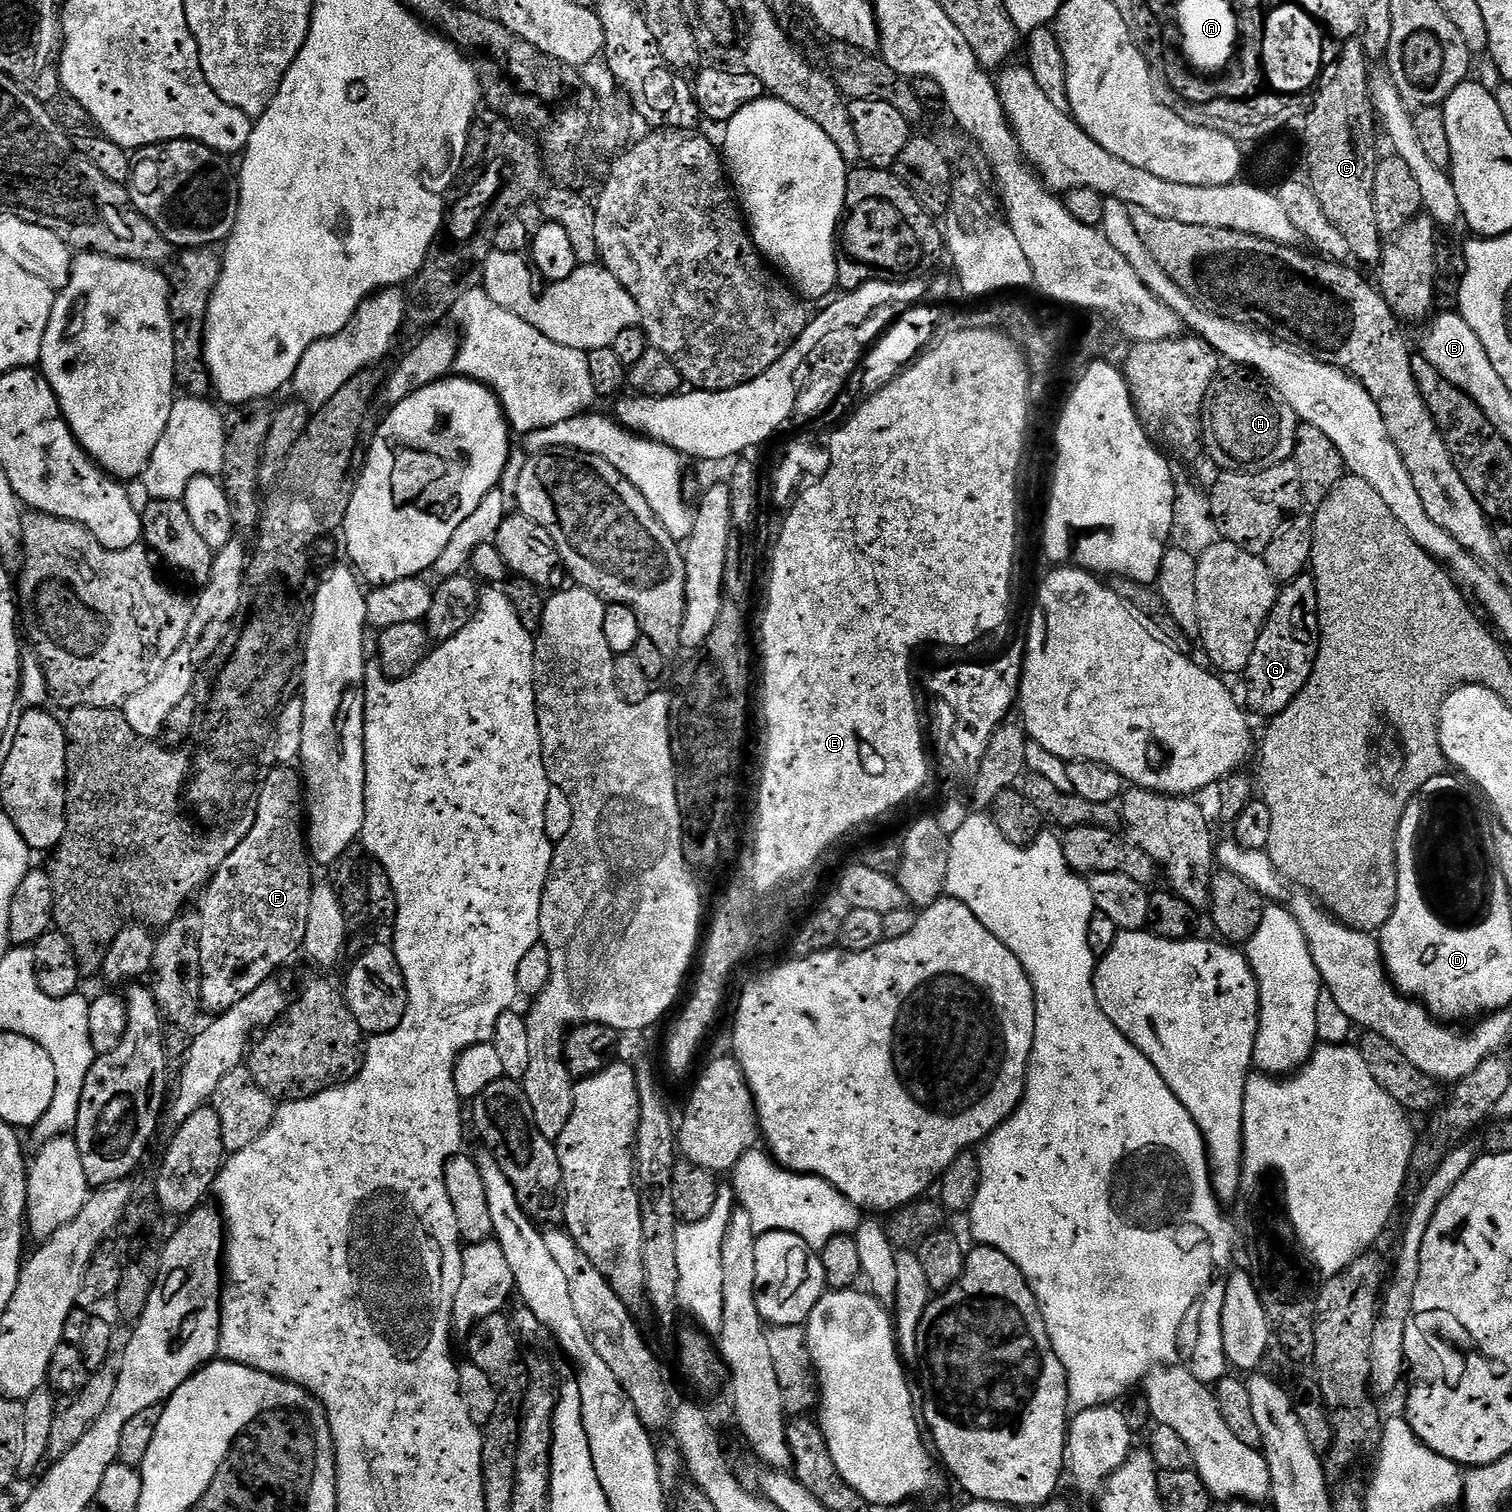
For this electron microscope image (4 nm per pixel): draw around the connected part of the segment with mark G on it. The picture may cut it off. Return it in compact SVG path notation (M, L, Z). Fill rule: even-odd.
M1301 574L1293 580L1287 581L1279 589L1274 606L1268 615L1268 621L1264 623L1262 634L1256 643L1254 654L1250 658L1246 669L1248 676L1248 704L1247 707L1253 713L1261 712L1264 718L1277 716L1306 686L1310 674L1314 670L1314 662L1320 653L1320 611L1318 610L1319 594L1316 589L1316 577L1312 574Z

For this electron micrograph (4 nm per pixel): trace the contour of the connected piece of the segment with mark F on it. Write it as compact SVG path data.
M277 766L273 770L273 774L268 780L267 791L264 791L263 805L259 807L256 821L250 830L250 834L246 834L246 838L234 849L230 854L230 858L226 858L226 862L222 862L222 866L216 870L216 875L212 877L204 894L206 896L204 898L204 908L202 907L204 918L204 925L202 926L202 974L204 975L202 998L204 999L205 1009L209 1013L223 1014L238 1002L242 1002L242 998L246 998L254 990L258 990L258 986L262 986L266 981L273 979L277 975L275 972L296 951L299 953L303 949L304 939L306 938L306 926L310 918L310 902L312 901L312 890L314 887L314 879L312 880L314 864L310 859L306 843L306 793L304 791L304 781L301 773L295 767L293 768L292 766Z

